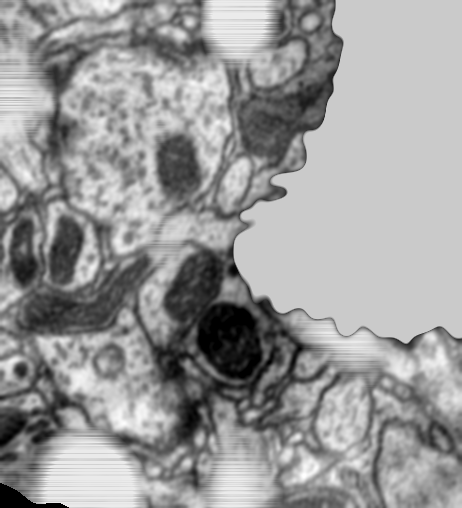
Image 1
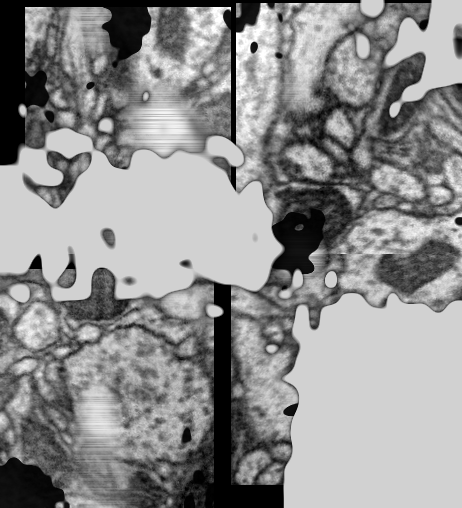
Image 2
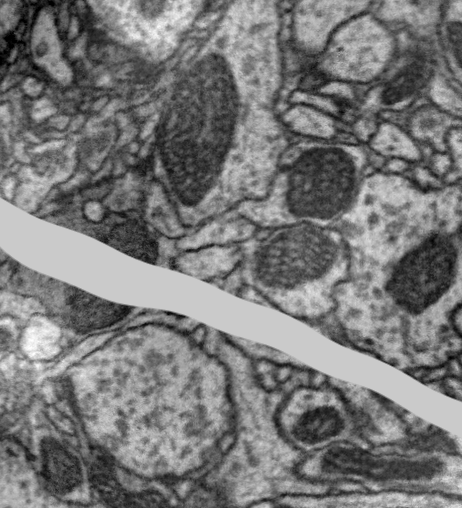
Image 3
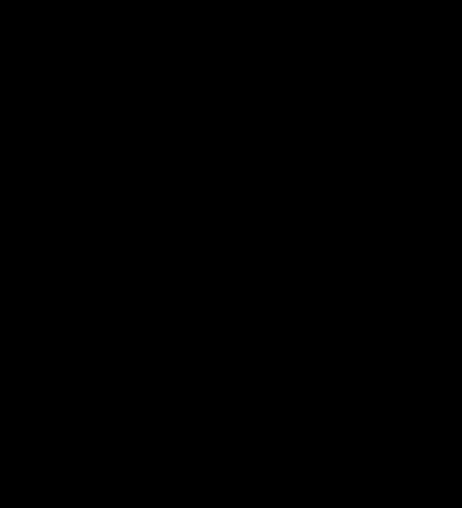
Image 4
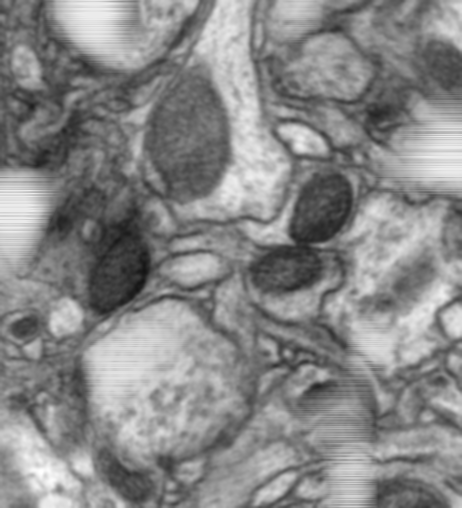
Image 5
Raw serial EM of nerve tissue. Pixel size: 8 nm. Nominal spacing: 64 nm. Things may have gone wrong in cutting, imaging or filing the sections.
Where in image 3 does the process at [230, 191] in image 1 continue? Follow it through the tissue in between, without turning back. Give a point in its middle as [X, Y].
[212, 262]

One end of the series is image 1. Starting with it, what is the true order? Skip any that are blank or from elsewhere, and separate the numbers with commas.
1, 5, 3, 2

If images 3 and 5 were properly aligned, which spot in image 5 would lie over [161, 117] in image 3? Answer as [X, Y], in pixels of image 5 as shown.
[145, 133]

